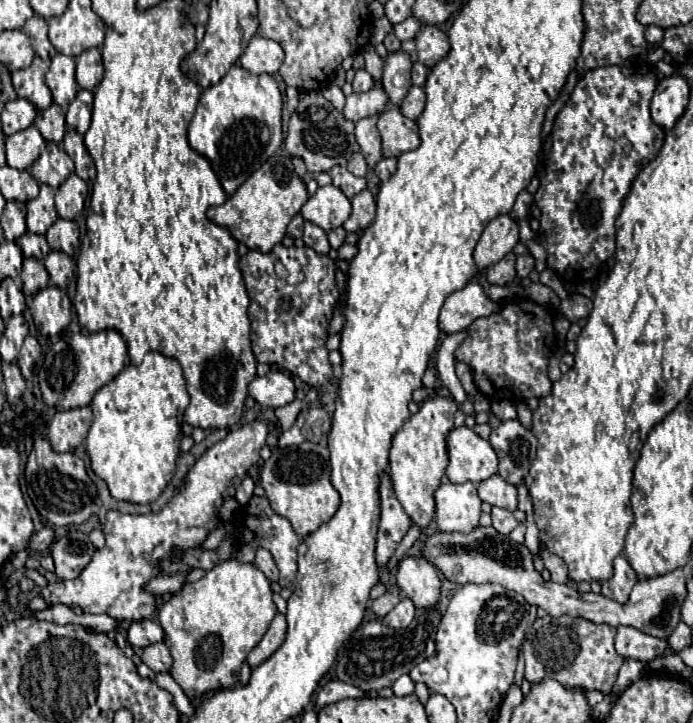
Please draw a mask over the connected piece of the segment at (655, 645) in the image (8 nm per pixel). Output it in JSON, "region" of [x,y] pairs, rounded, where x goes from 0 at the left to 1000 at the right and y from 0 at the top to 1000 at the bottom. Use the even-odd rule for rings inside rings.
{"region":[[[892,866],[889,869],[886,893],[889,893],[889,902],[898,910],[938,916],[947,907],[955,907],[958,905],[961,891],[964,891],[961,885],[941,882],[938,877],[929,877],[924,871],[912,871],[909,866]]]}

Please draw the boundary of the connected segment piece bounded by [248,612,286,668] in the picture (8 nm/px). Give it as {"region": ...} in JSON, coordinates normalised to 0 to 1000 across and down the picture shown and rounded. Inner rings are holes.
{"region":[[[398,849],[398,855],[392,858],[387,874],[381,877],[381,882],[372,888],[372,893],[358,905],[358,918],[361,924],[369,924],[372,918],[378,918],[384,910],[390,910],[401,893],[410,888],[413,882],[413,852],[410,849]]]}

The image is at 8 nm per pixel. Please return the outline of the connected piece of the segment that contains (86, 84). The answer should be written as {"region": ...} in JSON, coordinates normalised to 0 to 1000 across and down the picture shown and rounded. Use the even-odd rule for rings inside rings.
{"region":[[[141,66],[124,69],[121,75],[110,77],[110,113],[121,124],[136,124],[150,105],[147,77]]]}

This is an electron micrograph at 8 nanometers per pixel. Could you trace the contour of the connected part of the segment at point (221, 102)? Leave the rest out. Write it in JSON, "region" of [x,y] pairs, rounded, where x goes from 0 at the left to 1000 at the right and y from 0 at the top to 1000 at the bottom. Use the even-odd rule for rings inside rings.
{"region":[[[338,89],[315,116],[291,124],[283,158],[271,174],[271,196],[283,210],[294,213],[303,221],[323,266],[335,271],[341,260],[349,257],[361,246],[361,241],[369,238],[390,216],[395,216],[395,210],[407,199],[407,127],[398,111],[390,102],[369,105],[346,89]]]}

